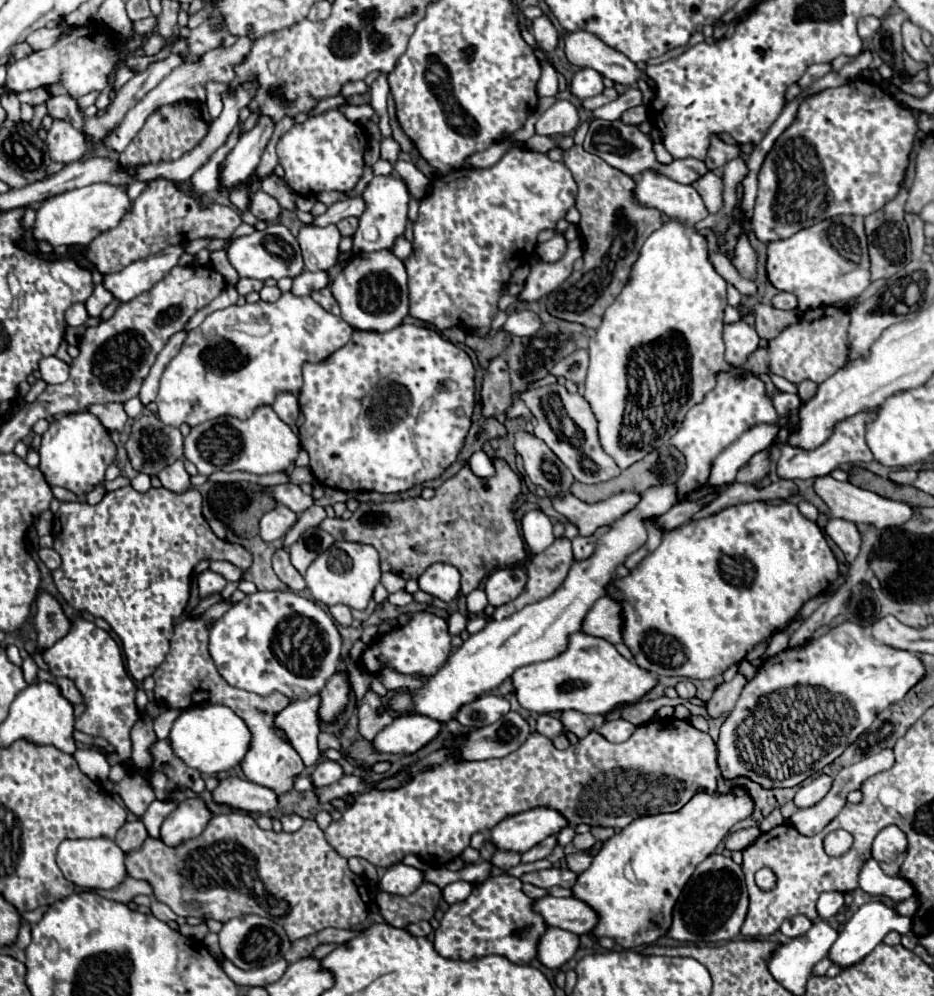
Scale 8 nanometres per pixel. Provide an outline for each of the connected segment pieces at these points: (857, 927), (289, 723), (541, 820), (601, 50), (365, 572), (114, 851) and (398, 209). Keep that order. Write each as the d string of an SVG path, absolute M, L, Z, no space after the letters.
M869 901L865 905L859 907L859 911L853 913L853 917L845 923L843 931L839 933L837 941L833 943L831 951L829 951L829 959L841 967L851 967L853 963L857 963L859 959L863 959L869 951L873 951L889 931L897 931L899 935L909 935L909 937L917 937L913 933L913 917L905 917L901 913L897 913L893 907L881 903L881 901Z
M315 695L313 699L291 703L289 707L275 713L275 723L287 733L293 749L303 759L305 767L315 767L321 759L321 751L317 747L317 707L319 695Z
M535 807L503 819L497 827L493 827L491 841L497 849L525 853L565 827L567 819L557 809Z
M567 31L565 33L565 55L569 63L577 67L591 67L601 75L609 77L613 83L633 85L637 79L647 79L633 61L629 61L619 51L613 51L599 37L587 31Z
M335 541L309 565L305 573L305 581L313 599L327 607L343 603L353 609L365 609L369 599L373 597L379 579L381 579L381 569L379 569L379 555L375 547L353 543L353 541Z
M107 837L97 839L65 839L57 849L57 865L63 871L65 879L83 889L113 889L123 883L127 877L125 871L125 853L119 845Z
M373 177L367 185L363 199L367 201L365 215L359 217L359 229L353 235L353 251L355 253L371 253L379 249L393 249L395 241L405 233L407 227L407 203L409 191L399 177Z

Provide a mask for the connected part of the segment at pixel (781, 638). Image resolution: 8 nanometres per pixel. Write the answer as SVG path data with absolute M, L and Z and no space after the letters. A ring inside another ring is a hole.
M785 631L785 633L777 633L777 635L773 637L773 641L769 643L769 647L765 649L765 653L761 655L761 659L765 661L765 659L775 657L777 653L781 653L781 651L787 647L787 641L789 641L789 633L787 633L787 631Z

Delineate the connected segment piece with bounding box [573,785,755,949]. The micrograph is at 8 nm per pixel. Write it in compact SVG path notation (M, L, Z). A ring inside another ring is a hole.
M743 785L727 793L699 791L679 811L637 817L607 839L593 857L591 867L583 871L573 885L573 895L591 905L599 915L599 925L593 933L597 937L611 937L627 949L653 945L671 927L671 911L695 867L717 849L735 823L751 817L753 809L753 797ZM627 863L633 865L643 885L623 877L621 867Z

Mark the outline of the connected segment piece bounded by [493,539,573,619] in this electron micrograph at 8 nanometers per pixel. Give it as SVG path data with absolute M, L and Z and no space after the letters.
M557 539L543 553L533 555L529 561L529 581L525 585L525 591L517 599L509 601L507 605L497 607L493 613L493 619L509 617L515 611L523 609L525 605L537 603L549 597L563 583L567 575L565 567L559 569L559 565L569 563L569 561L573 561L573 551L571 551L571 541L567 539Z

